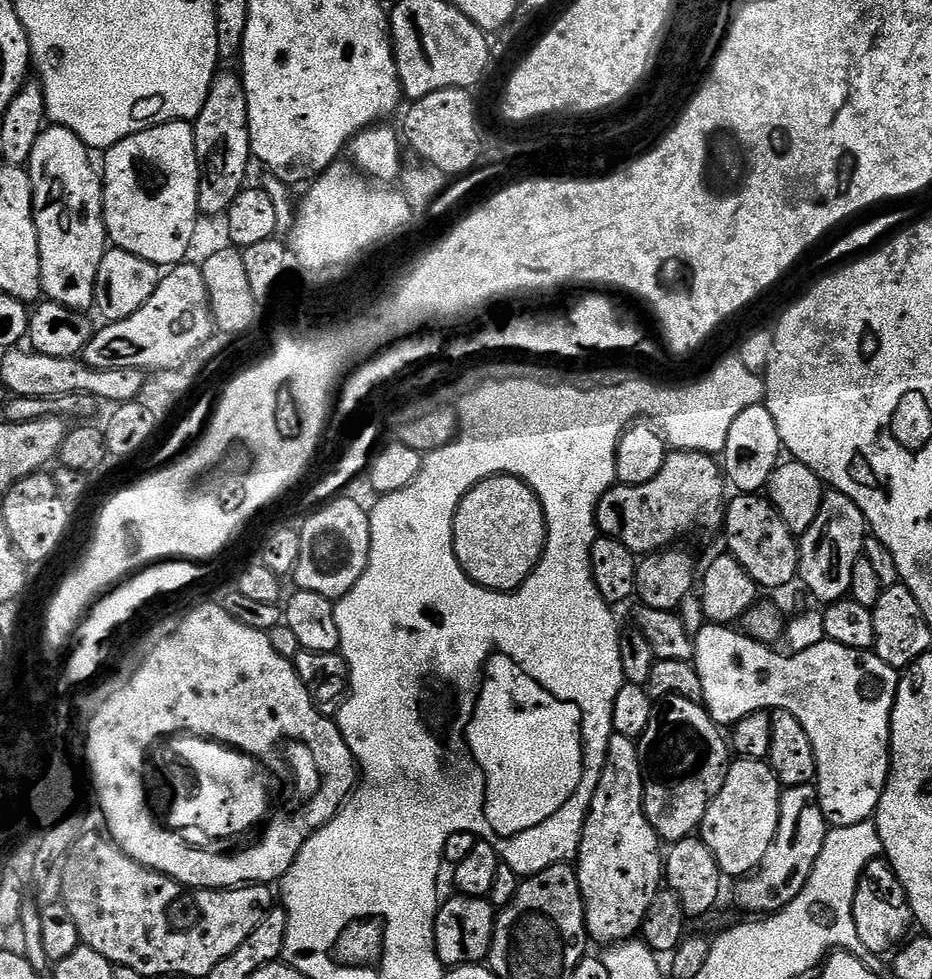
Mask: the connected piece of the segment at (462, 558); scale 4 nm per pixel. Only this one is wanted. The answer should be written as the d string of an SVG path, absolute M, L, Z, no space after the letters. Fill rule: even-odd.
M508 468L488 472L486 494L488 504L480 504L480 516L476 516L480 524L472 524L472 516L452 516L452 524L448 524L448 548L454 548L454 558L458 558L464 580L473 580L480 586L480 592L488 592L488 596L508 596L512 600L512 596L520 596L532 584L532 576L548 560L552 520L546 519L548 504L544 504L540 488L528 476L520 476L520 472L508 472ZM460 528L480 528L480 532L488 532L488 540L452 540L452 532L460 532Z

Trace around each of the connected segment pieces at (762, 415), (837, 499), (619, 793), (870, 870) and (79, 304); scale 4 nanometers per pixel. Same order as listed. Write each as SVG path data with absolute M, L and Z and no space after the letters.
M763 403L750 406L734 418L734 426L730 426L730 434L726 434L726 446L722 453L722 471L727 483L736 487L740 494L756 494L767 489L768 479L782 460L782 445L778 426L774 426L774 418Z
M835 490L825 491L818 518L814 518L814 526L810 526L810 530L806 530L798 540L799 583L804 583L809 594L814 599L821 600L821 605L830 605L849 595L850 574L854 570L854 562L858 562L858 558L864 555L864 542L869 532L862 510L858 510L858 506L854 506L854 502L846 498L846 494Z
M617 732L608 743L608 760L600 775L574 867L582 890L589 937L603 946L622 944L639 933L650 902L662 891L662 841L644 813L644 771L637 741Z
M887 859L871 860L860 875L854 894L854 926L858 929L864 952L873 952L878 958L883 957L883 952L891 953L897 946L903 945L909 935L907 932L914 928L906 890L902 890L902 882L898 882Z
M59 126L43 129L30 150L26 171L32 183L32 217L38 234L40 251L40 287L43 295L53 304L84 312L93 307L94 278L98 278L98 266L102 262L110 241L104 225L104 193L102 180L92 169L90 149L70 130Z

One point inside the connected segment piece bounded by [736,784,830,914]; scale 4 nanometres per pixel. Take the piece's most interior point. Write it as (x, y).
(802, 830)

